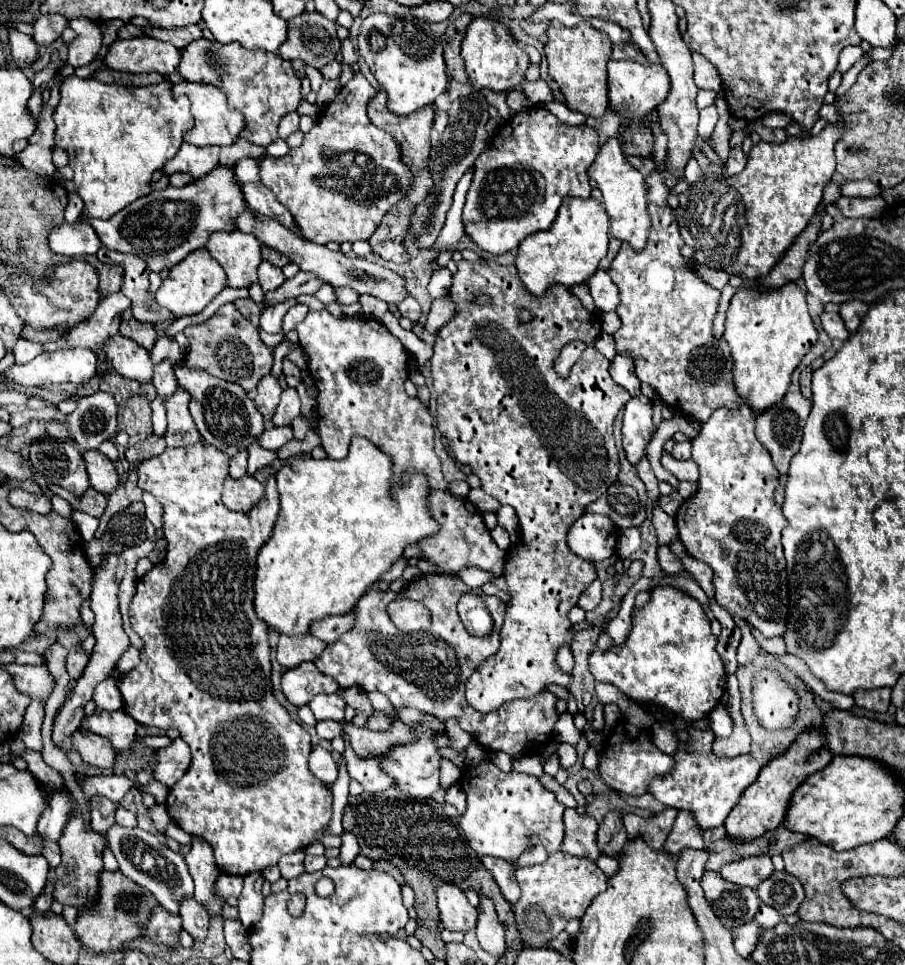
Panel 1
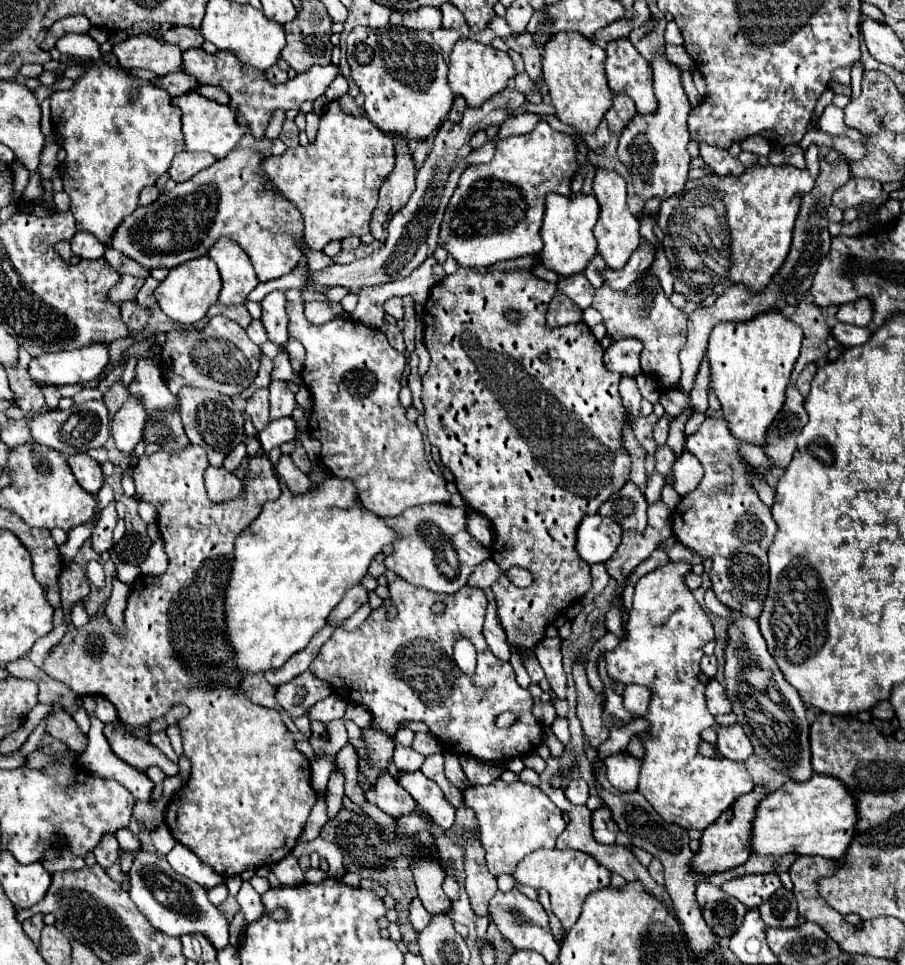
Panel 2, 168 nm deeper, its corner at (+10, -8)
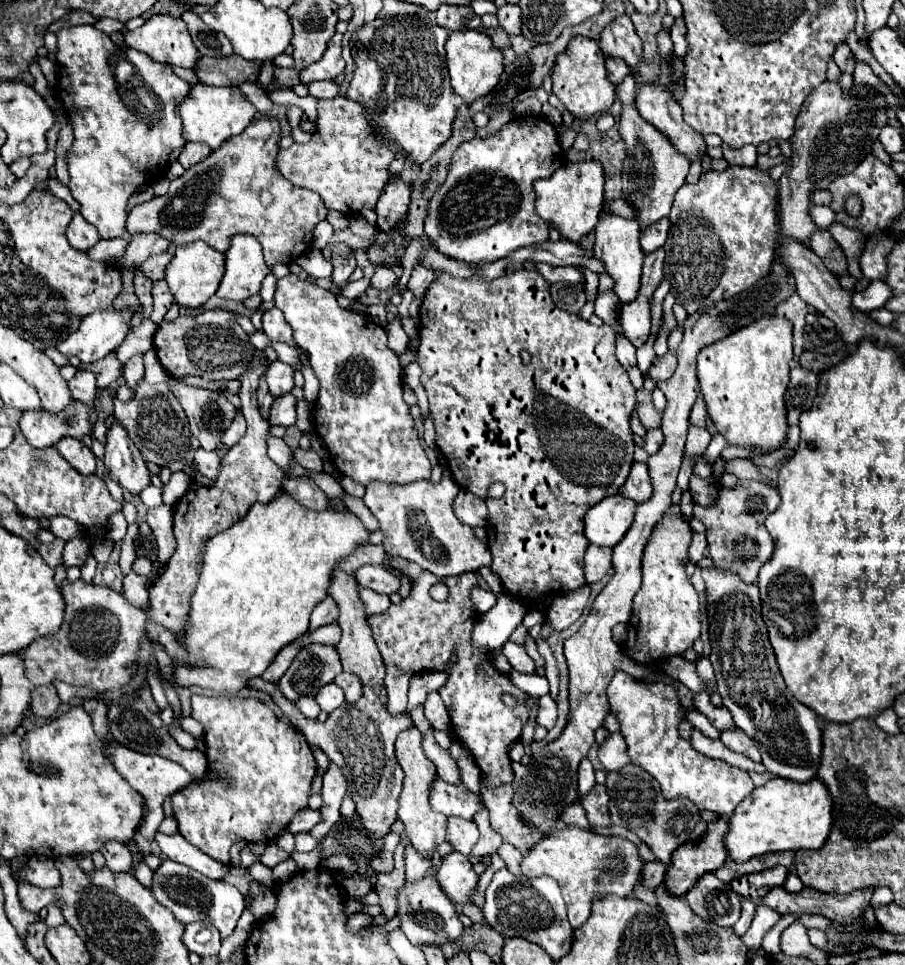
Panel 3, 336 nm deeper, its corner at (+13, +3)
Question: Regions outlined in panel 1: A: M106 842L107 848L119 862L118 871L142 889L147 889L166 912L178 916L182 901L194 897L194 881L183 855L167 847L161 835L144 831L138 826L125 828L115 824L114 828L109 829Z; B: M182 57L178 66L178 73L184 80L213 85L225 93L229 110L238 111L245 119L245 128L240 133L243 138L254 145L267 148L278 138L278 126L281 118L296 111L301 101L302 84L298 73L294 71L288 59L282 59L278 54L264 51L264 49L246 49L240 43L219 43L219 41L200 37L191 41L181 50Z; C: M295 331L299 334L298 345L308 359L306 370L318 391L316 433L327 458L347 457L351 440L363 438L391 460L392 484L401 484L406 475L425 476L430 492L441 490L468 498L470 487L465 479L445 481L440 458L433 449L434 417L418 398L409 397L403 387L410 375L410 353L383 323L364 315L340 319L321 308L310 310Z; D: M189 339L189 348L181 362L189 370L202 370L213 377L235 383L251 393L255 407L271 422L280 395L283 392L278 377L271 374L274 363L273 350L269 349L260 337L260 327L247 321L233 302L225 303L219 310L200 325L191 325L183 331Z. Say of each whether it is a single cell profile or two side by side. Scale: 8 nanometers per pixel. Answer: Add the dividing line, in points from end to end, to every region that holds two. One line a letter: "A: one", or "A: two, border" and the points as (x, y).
A: one
B: one
C: one
D: two, border (270, 374), (265, 374), (251, 393)

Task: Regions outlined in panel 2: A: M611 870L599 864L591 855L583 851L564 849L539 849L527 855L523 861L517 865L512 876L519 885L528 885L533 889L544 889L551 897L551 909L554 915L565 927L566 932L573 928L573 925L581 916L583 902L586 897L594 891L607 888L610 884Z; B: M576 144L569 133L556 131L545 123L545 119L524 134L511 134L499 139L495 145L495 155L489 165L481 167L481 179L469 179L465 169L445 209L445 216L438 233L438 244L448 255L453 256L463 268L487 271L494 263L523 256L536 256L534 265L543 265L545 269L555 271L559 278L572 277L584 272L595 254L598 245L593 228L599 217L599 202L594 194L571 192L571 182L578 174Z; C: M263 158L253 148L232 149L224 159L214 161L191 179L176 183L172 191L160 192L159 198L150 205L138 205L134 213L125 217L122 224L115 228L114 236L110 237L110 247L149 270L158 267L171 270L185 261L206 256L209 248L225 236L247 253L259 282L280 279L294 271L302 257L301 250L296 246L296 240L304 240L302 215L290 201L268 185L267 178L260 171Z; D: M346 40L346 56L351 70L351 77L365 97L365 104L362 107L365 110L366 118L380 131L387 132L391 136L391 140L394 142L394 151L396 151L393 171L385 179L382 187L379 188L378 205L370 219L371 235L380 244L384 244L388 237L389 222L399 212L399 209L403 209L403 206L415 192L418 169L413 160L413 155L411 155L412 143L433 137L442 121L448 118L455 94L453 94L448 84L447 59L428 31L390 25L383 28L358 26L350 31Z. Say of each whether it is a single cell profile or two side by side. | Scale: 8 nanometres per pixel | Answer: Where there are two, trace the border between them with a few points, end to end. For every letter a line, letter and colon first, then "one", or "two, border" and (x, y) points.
A: one
B: two, border (571, 194), (566, 196), (550, 191), (545, 196), (539, 231), (542, 248), (537, 256)
C: one
D: two, border (388, 133), (395, 132), (411, 143)

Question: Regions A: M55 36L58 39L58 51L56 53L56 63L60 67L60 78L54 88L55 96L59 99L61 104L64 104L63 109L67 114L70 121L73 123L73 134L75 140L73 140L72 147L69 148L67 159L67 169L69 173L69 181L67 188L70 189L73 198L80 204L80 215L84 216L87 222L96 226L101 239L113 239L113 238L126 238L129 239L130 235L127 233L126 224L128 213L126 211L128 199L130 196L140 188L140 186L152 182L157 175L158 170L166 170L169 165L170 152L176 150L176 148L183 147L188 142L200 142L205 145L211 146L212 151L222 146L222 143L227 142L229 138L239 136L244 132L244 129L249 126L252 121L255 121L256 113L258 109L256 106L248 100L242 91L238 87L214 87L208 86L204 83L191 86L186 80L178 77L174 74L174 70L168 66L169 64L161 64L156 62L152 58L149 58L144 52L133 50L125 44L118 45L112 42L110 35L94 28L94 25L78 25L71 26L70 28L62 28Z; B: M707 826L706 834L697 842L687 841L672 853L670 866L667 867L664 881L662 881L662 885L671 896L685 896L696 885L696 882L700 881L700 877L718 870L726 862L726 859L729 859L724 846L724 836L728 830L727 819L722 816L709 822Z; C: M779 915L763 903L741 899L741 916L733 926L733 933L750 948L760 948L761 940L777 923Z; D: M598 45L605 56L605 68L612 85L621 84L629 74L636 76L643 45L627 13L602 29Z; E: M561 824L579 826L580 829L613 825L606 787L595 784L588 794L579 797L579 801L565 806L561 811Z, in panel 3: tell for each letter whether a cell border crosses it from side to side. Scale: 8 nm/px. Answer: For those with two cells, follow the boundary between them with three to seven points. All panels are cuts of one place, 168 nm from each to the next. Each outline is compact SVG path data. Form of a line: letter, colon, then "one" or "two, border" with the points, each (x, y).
A: two, border (193, 86), (177, 110), (182, 123), (182, 136), (186, 140)
B: one
C: two, border (757, 903), (751, 924), (743, 937)
D: two, border (605, 57), (620, 57), (627, 64), (631, 73)
E: two, border (579, 800), (587, 822), (591, 827)

